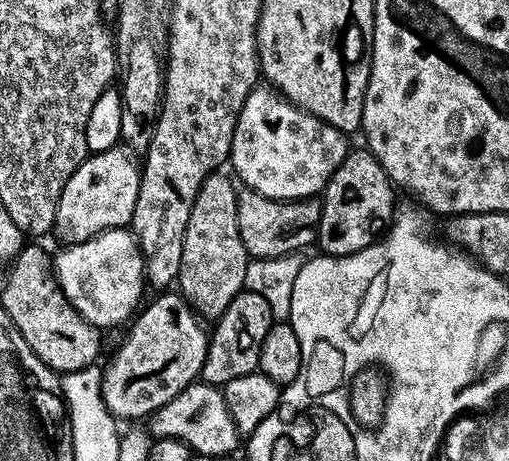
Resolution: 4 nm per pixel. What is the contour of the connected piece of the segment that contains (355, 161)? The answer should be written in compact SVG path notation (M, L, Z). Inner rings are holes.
M360 147L360 149L352 148L348 152L347 158L341 163L341 167L337 167L337 171L333 171L333 175L329 179L329 183L322 191L321 200L323 200L323 206L320 204L317 209L317 249L320 254L329 257L346 257L350 258L352 255L360 253L365 247L374 245L379 240L381 234L390 226L393 216L393 204L391 200L394 199L396 190L391 183L391 180L387 177L386 171L381 167L381 163L377 158L372 155L371 150L366 147Z

